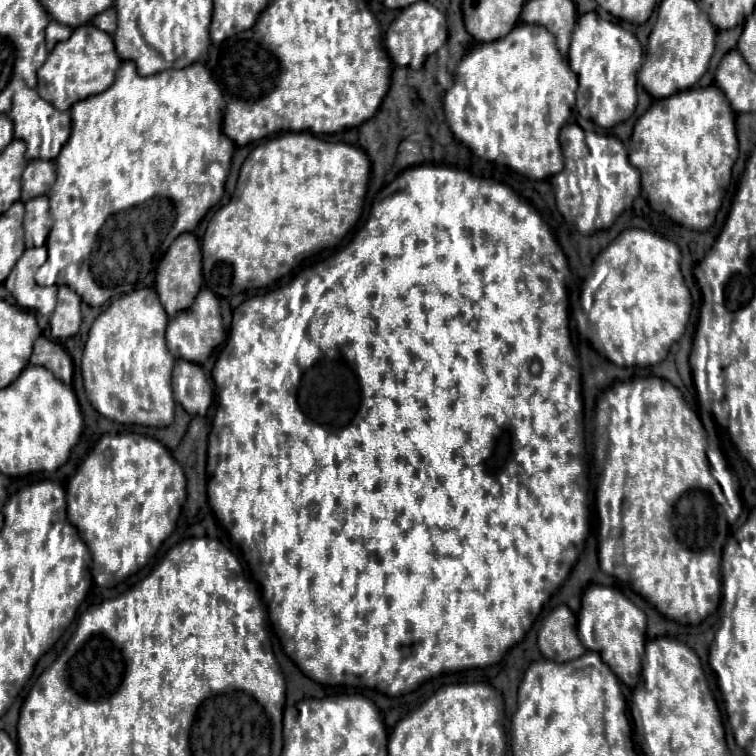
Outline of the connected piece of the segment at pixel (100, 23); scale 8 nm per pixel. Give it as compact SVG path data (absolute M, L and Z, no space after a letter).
M109 8L109 10L105 10L105 12L101 12L101 14L97 14L97 16L93 18L93 26L97 26L97 28L103 30L103 32L109 32L109 34L115 32L115 26L117 26L115 22L117 22L115 8Z

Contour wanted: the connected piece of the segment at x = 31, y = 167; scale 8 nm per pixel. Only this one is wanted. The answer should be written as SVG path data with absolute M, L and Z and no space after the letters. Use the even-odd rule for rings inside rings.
M31 160L23 172L23 194L21 200L27 202L35 196L43 196L55 182L55 162Z

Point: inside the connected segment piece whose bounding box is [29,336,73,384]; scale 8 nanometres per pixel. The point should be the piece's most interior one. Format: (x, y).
(50, 355)

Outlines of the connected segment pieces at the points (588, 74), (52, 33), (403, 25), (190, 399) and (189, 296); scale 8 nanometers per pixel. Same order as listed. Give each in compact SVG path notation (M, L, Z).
M597 12L579 16L569 48L569 66L579 78L575 104L578 113L603 128L625 122L637 104L637 72L641 60L643 50L635 34L603 20Z
M51 20L51 22L49 22L49 28L47 28L45 32L47 32L47 44L49 44L49 50L51 50L51 48L53 48L57 42L67 40L67 38L71 36L73 28L63 26L63 24L57 24L55 20Z
M415 2L409 8L403 8L403 12L389 24L385 32L385 48L389 52L392 63L411 70L419 70L425 58L437 52L445 42L447 42L445 16L429 2Z
M177 360L173 368L173 396L189 414L205 414L213 400L213 390L199 364Z
M181 234L177 240L169 246L167 254L163 256L157 276L155 276L155 290L159 294L159 300L169 316L175 316L177 312L189 308L193 304L199 288L201 288L203 276L201 276L201 248L195 234Z

